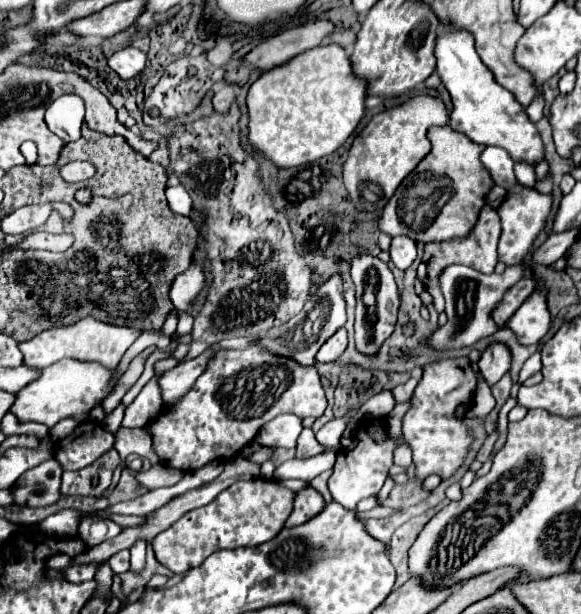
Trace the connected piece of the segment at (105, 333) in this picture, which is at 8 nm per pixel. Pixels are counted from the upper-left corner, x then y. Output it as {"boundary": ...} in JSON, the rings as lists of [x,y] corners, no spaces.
{"boundary":[[[86,316],[70,326],[60,326],[60,328],[48,328],[34,336],[28,342],[20,344],[20,350],[24,354],[24,364],[34,366],[34,368],[46,368],[62,358],[74,358],[74,360],[84,360],[84,362],[100,362],[108,368],[118,366],[120,358],[124,352],[132,346],[132,342],[140,336],[142,332],[130,326],[112,326],[104,324],[92,316]]]}

